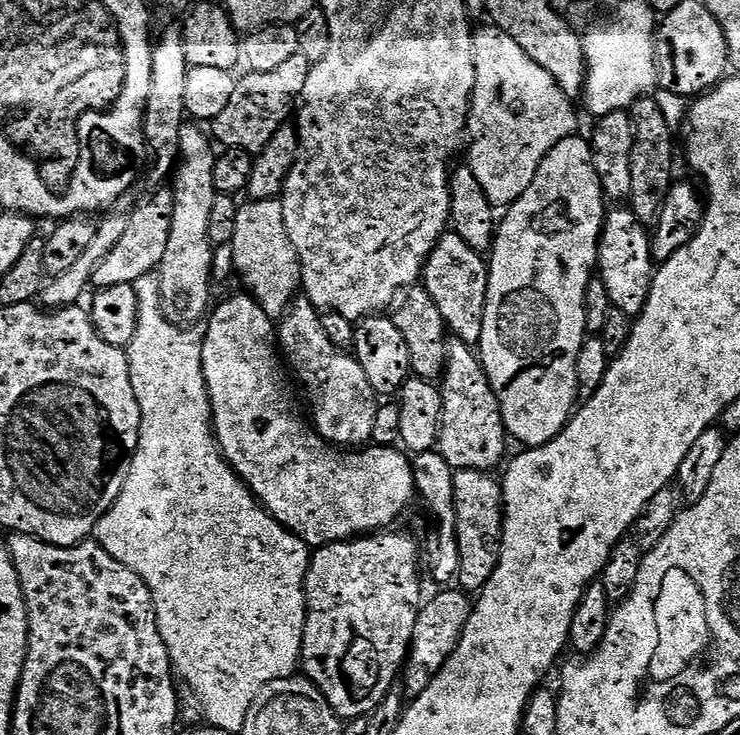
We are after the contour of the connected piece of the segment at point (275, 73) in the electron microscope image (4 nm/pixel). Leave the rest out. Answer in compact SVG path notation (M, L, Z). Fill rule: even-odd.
M296 55L275 70L266 73L249 71L246 76L241 75L234 90L234 98L230 98L226 110L211 121L210 132L215 143L233 148L236 154L263 153L280 128L289 123L288 115L291 112L293 115L311 69L312 65L305 56Z

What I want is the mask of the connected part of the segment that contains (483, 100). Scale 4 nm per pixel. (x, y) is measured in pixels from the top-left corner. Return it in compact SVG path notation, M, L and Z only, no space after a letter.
M486 24L484 28L477 27L473 33L472 53L475 54L476 72L471 114L468 116L468 167L478 179L487 200L494 208L502 210L511 207L529 189L542 158L550 149L562 138L575 135L579 131L578 118L573 99L500 27L493 24Z

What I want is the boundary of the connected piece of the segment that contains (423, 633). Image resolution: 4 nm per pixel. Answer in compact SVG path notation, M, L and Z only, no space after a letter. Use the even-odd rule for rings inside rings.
M440 590L440 593L429 604L427 601L421 607L420 617L416 619L410 659L406 664L408 684L410 687L416 688L415 690L423 689L433 675L439 672L445 662L456 653L460 639L464 636L464 628L468 624L468 619L472 616L474 604L469 593L463 590L448 591L452 590Z

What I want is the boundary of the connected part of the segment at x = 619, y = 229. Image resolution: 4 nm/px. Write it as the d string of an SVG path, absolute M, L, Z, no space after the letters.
M616 206L604 217L604 231L600 233L598 279L606 286L613 309L624 311L629 318L639 316L646 306L652 289L654 261L652 242L645 225L638 222L631 207Z

